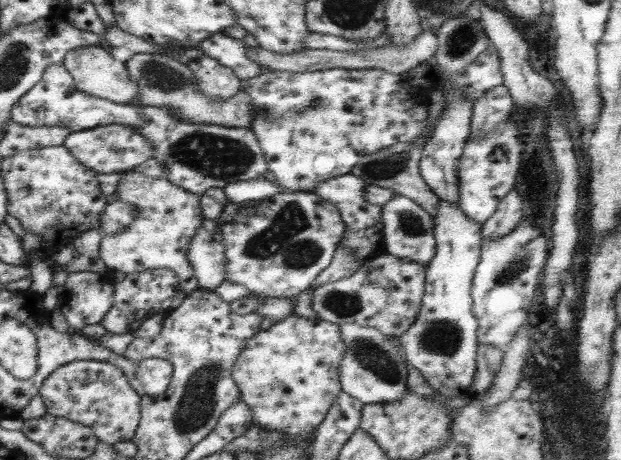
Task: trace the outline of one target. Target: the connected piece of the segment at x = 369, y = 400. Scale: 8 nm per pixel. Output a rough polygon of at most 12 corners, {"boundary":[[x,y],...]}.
{"boundary":[[339,324],[343,391],[362,404],[407,391],[407,365],[392,337]]}

